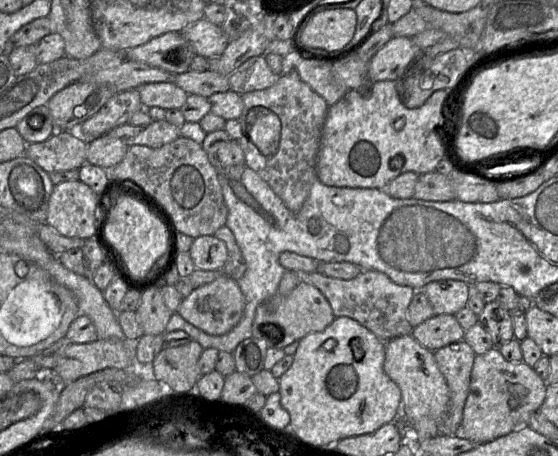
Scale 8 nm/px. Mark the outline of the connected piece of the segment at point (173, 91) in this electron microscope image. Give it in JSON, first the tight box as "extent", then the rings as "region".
{"extent":[137,82,188,109],"region":[[[172,82],[146,83],[137,88],[144,109],[160,107],[180,109],[188,98],[183,89]]]}

